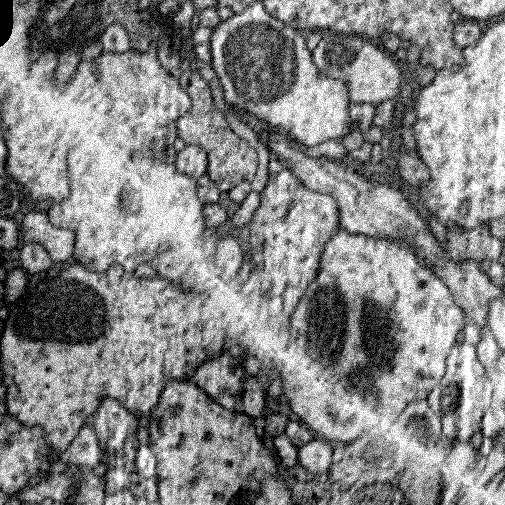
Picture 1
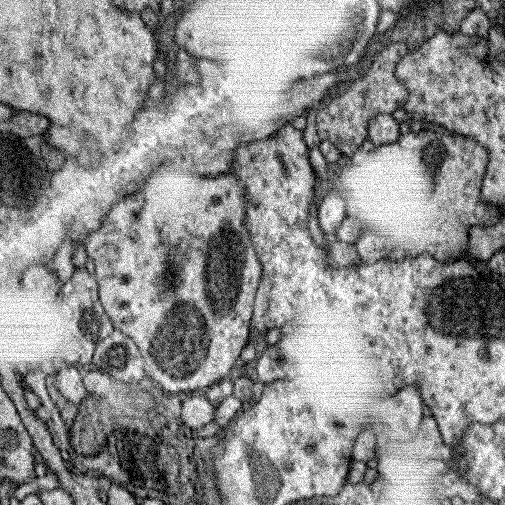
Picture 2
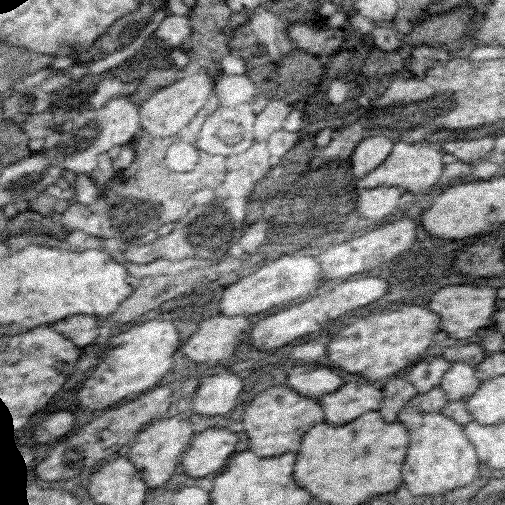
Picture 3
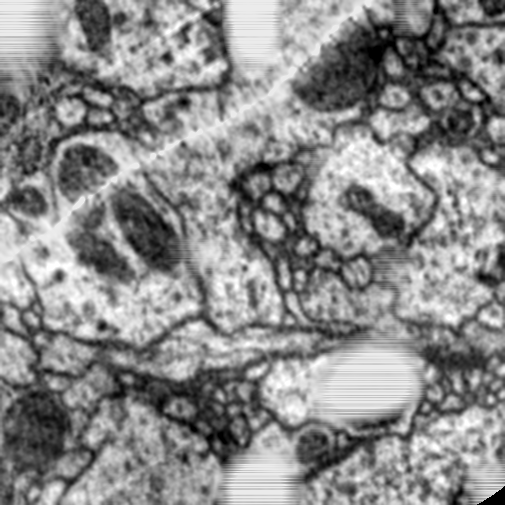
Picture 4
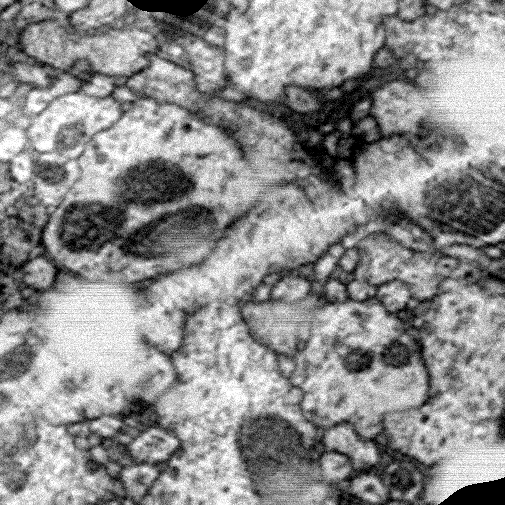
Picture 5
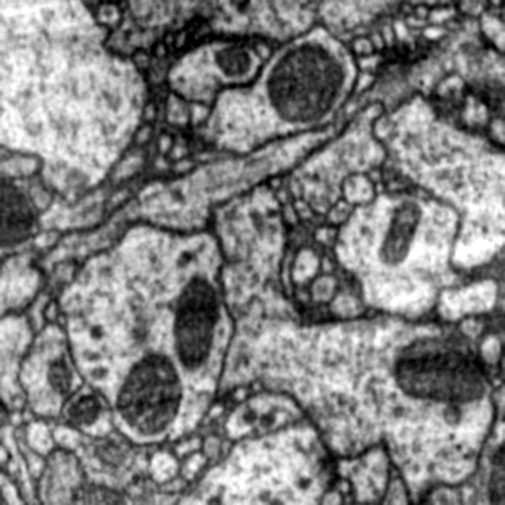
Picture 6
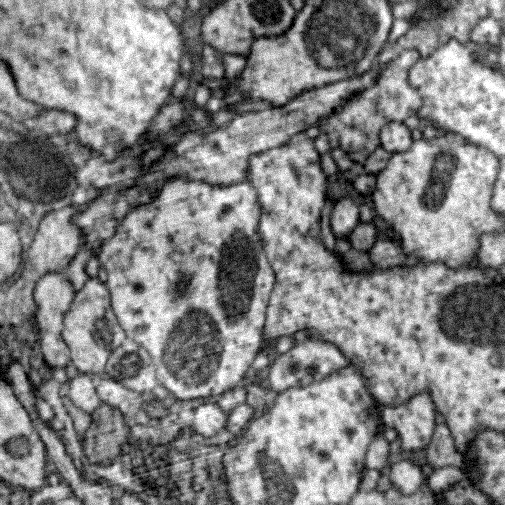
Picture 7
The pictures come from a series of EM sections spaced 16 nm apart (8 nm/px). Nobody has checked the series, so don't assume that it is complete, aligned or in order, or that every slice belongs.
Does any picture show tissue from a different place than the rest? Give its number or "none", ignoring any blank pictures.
3

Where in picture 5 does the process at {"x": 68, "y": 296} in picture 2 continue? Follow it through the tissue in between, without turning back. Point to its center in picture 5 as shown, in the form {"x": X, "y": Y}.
{"x": 68, "y": 123}

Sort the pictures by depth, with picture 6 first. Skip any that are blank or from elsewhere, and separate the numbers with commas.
6, 7, 2, 4, 1, 5

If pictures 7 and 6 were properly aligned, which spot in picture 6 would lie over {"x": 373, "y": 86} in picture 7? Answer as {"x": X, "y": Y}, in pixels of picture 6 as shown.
{"x": 337, "y": 138}

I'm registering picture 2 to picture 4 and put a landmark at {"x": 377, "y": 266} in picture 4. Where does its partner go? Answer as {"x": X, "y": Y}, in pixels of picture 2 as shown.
{"x": 403, "y": 124}

